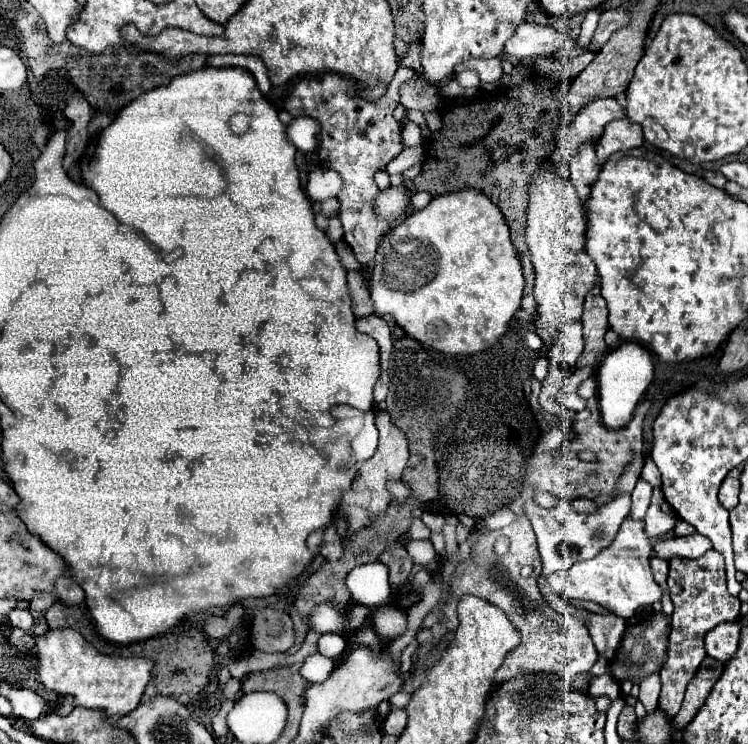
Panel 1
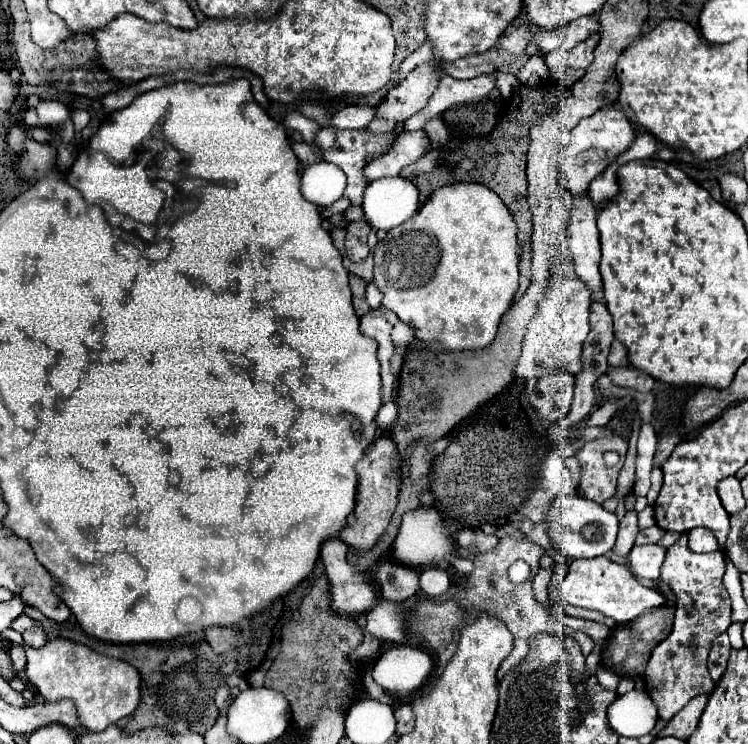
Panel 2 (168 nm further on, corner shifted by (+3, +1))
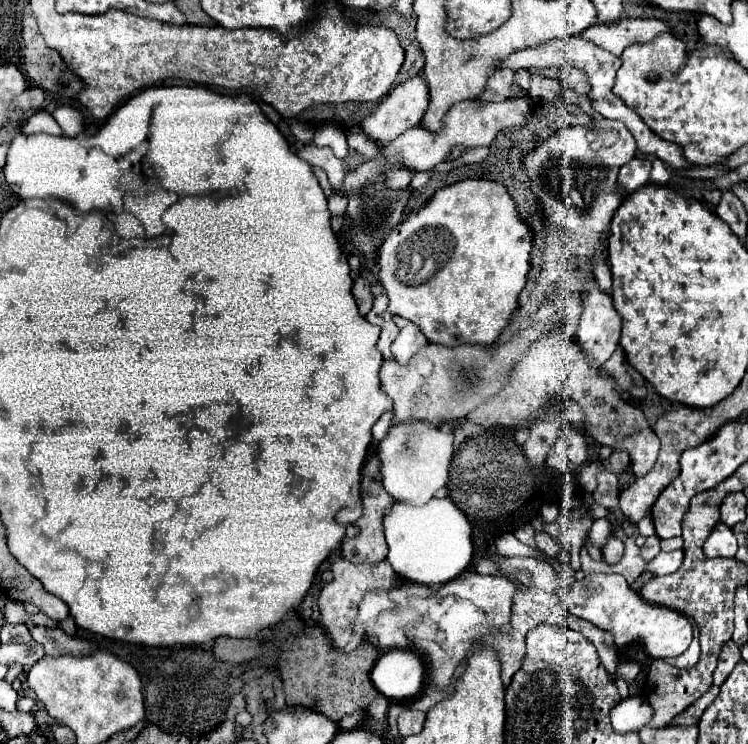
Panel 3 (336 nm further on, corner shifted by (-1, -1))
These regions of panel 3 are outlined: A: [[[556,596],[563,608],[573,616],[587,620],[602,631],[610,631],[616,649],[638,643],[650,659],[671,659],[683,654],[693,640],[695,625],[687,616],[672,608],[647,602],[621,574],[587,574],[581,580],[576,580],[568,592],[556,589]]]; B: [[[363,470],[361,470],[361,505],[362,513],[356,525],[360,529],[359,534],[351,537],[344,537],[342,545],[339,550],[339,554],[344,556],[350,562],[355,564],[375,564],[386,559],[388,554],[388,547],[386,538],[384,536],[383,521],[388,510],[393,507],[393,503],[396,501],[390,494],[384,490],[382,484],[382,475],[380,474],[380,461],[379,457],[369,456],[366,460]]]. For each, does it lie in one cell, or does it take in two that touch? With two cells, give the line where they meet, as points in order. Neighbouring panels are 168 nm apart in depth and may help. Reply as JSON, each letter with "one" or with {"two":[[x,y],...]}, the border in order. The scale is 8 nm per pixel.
{"A":"one","B":"one"}

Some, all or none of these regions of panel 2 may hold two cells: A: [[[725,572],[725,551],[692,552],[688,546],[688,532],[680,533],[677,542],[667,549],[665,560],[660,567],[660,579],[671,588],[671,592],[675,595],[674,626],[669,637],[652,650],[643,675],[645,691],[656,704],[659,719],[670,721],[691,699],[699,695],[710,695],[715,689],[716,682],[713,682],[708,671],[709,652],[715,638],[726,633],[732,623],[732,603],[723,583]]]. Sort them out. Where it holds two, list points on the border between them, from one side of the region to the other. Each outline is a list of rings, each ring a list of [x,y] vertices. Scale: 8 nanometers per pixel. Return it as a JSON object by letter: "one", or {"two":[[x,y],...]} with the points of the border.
{"A":"one"}

